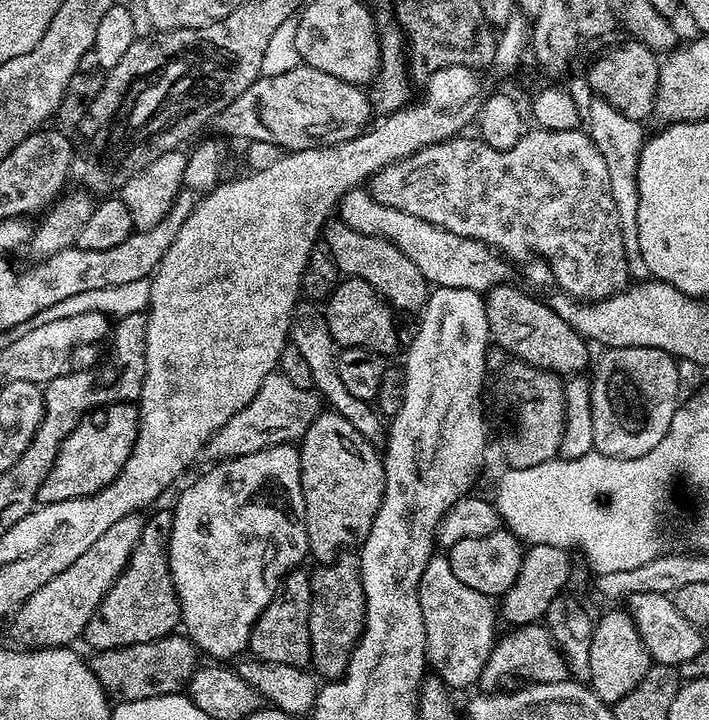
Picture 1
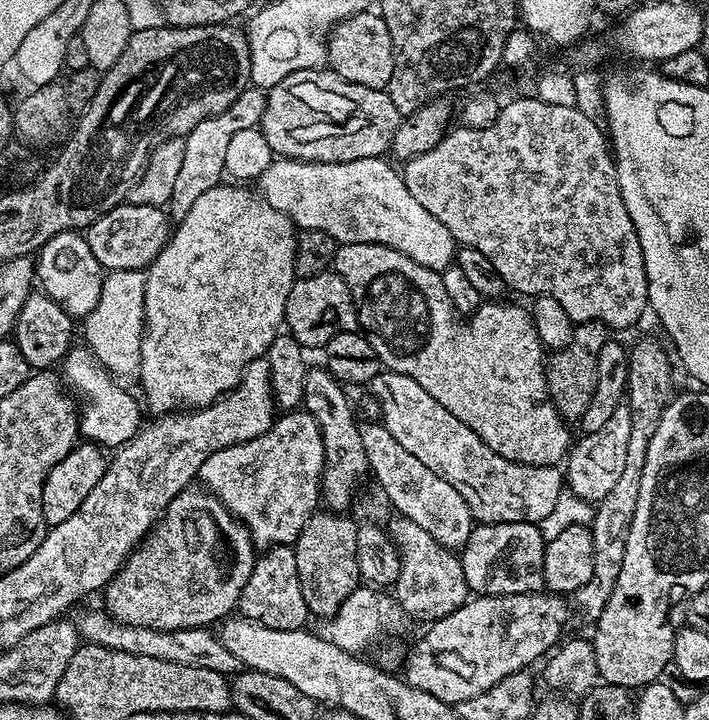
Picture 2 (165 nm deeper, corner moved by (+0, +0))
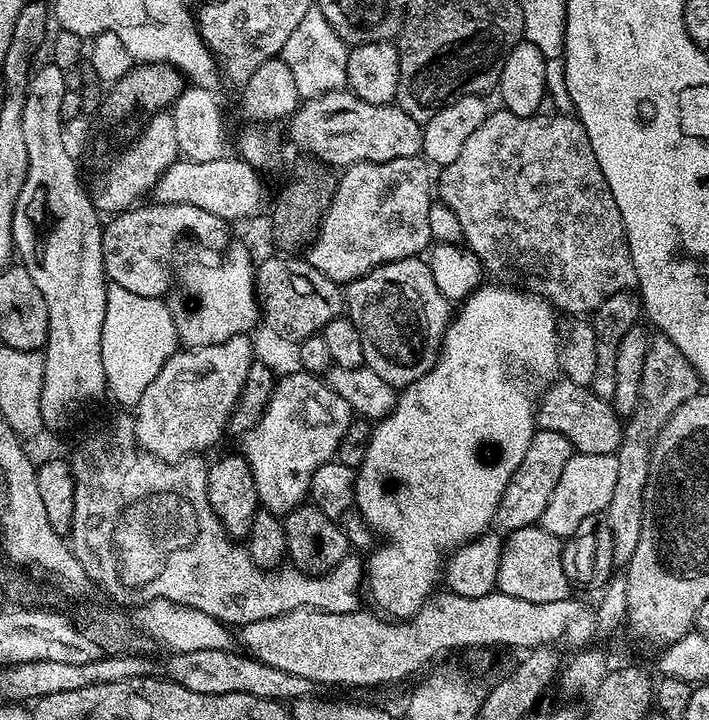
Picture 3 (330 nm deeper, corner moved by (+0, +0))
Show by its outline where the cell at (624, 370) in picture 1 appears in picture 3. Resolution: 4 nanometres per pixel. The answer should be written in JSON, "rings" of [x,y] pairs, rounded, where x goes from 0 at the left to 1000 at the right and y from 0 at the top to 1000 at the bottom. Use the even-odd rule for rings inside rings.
{"rings":[[[808,631],[793,653],[793,664],[787,664],[776,694],[770,697],[770,708],[764,708],[760,732],[791,747],[807,744],[821,719],[848,715],[856,707],[870,665],[872,642],[867,632]]]}

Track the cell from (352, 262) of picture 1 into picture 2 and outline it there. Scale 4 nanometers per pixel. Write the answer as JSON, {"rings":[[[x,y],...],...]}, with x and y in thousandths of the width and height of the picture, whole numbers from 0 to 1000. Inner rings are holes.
{"rings":[[[482,339],[468,360],[468,372],[488,392],[502,426],[506,460],[528,481],[537,507],[549,517],[573,519],[584,525],[640,581],[646,581],[691,625],[708,631],[719,642],[753,647],[784,647],[800,635],[810,604],[803,585],[790,576],[773,546],[770,482],[760,472],[759,461],[743,426],[711,419],[683,419],[659,442],[650,443],[629,408],[626,385],[601,369],[590,369],[584,358],[550,347],[537,339]]]}

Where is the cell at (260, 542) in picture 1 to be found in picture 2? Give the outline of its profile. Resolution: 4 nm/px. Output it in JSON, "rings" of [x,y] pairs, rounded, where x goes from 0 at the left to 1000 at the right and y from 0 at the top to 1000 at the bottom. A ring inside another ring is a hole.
{"rings":[[[413,569],[385,582],[375,603],[296,631],[285,642],[279,667],[348,731],[357,756],[374,763],[386,756],[416,757],[426,731],[453,699],[456,653],[449,586],[434,571]]]}

